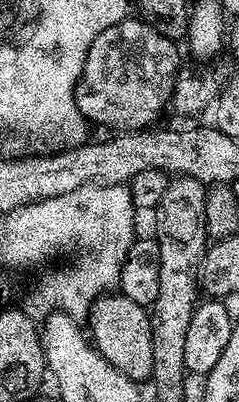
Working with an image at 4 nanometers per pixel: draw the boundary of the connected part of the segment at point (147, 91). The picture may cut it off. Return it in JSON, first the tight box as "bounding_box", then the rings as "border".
{"bounding_box":[77,16,182,132],"border":[[[127,16],[119,24],[99,32],[87,52],[87,60],[83,64],[81,78],[77,82],[77,107],[79,112],[90,123],[98,122],[101,126],[114,126],[114,131],[128,132],[143,130],[154,125],[153,122],[165,106],[170,105],[173,97],[173,86],[177,82],[182,69],[181,54],[177,51],[178,43],[172,38],[163,36],[149,22],[140,17]]]}

